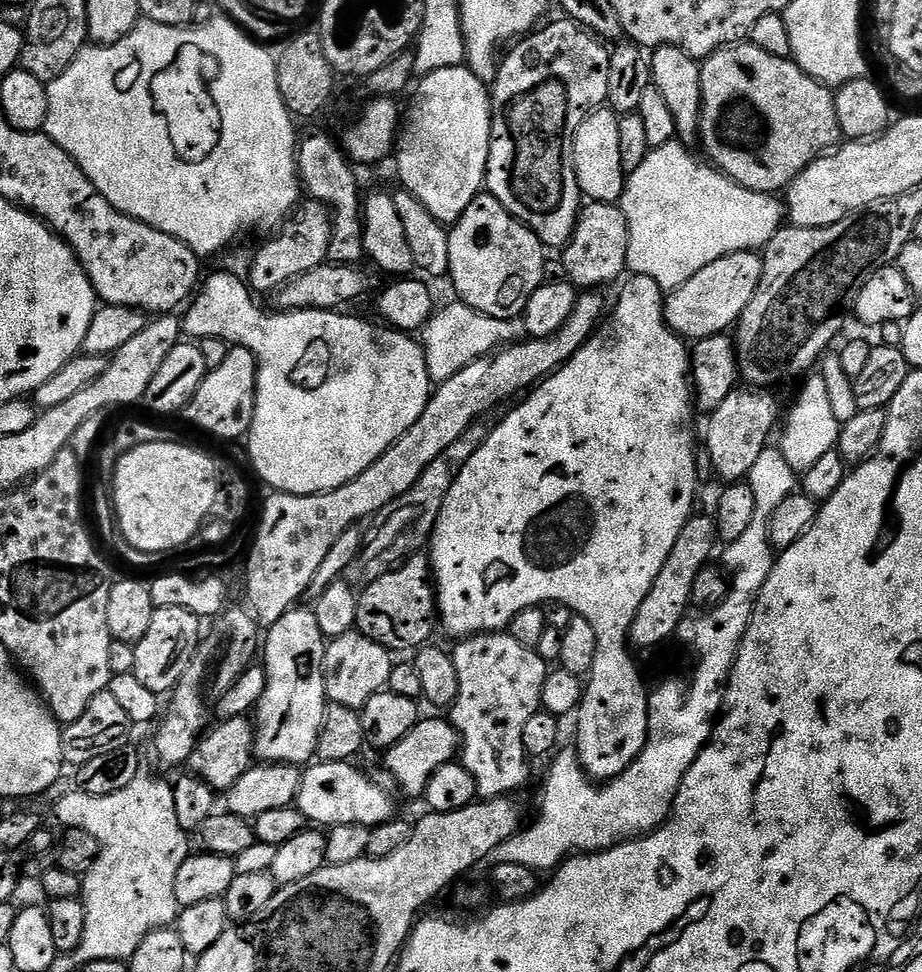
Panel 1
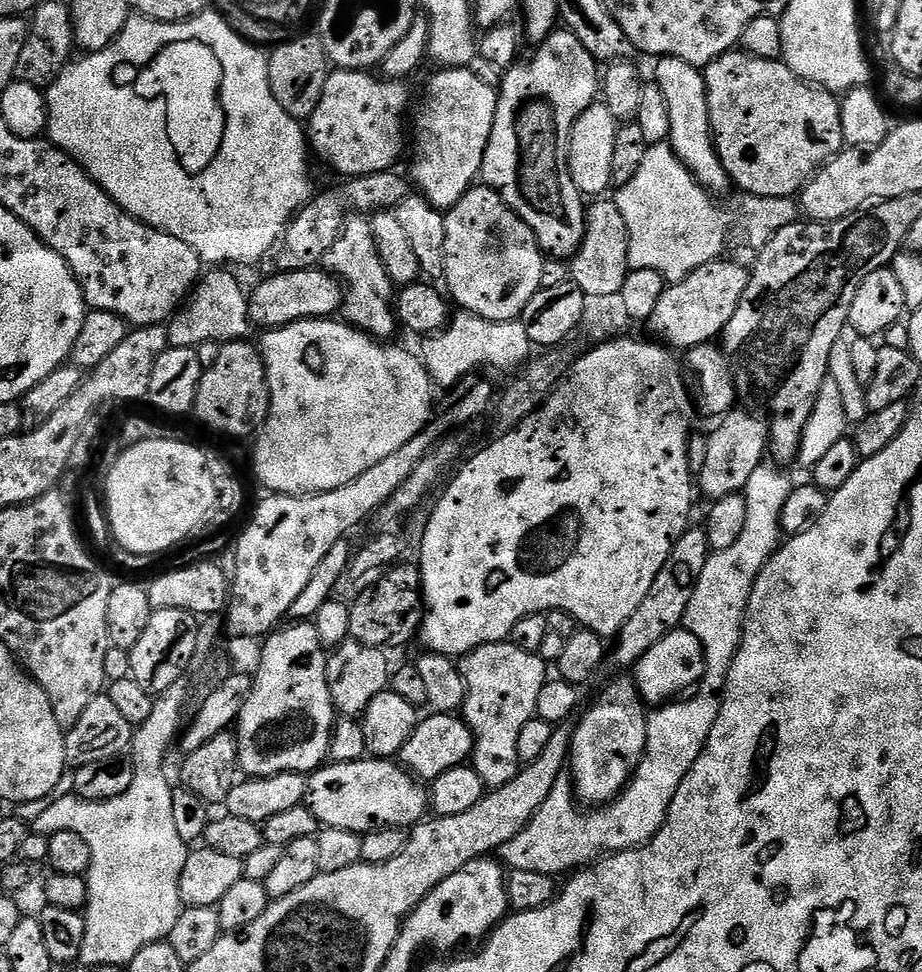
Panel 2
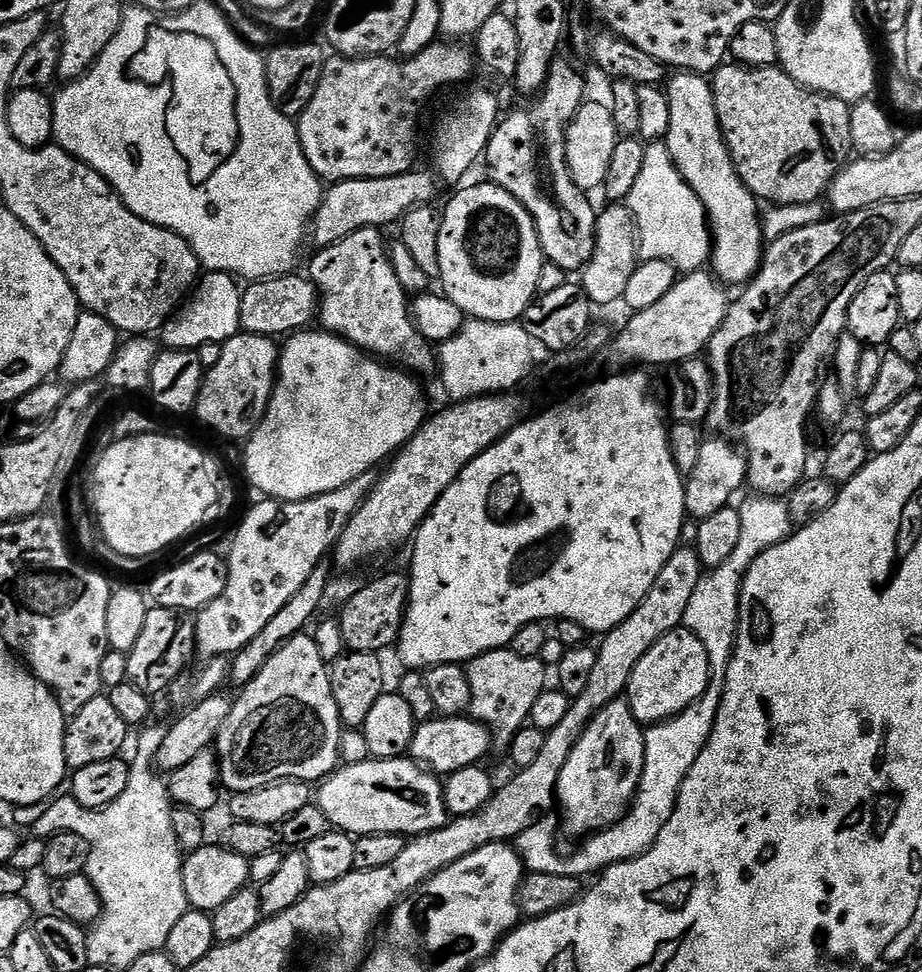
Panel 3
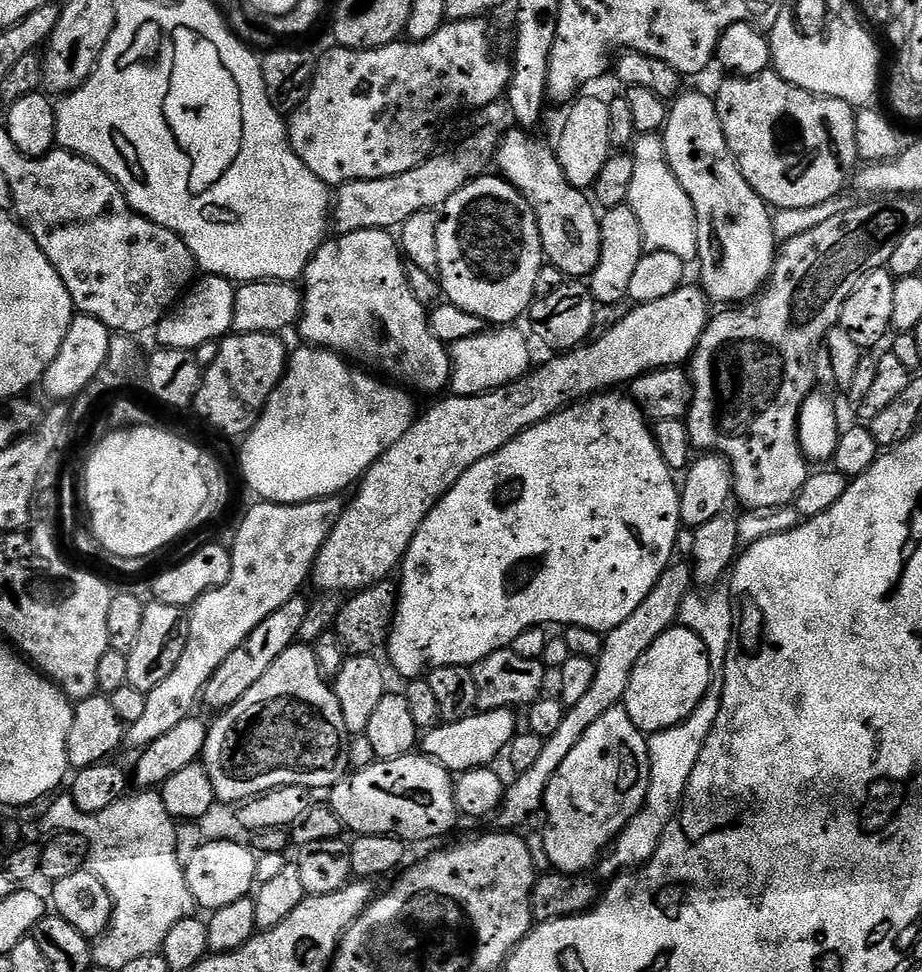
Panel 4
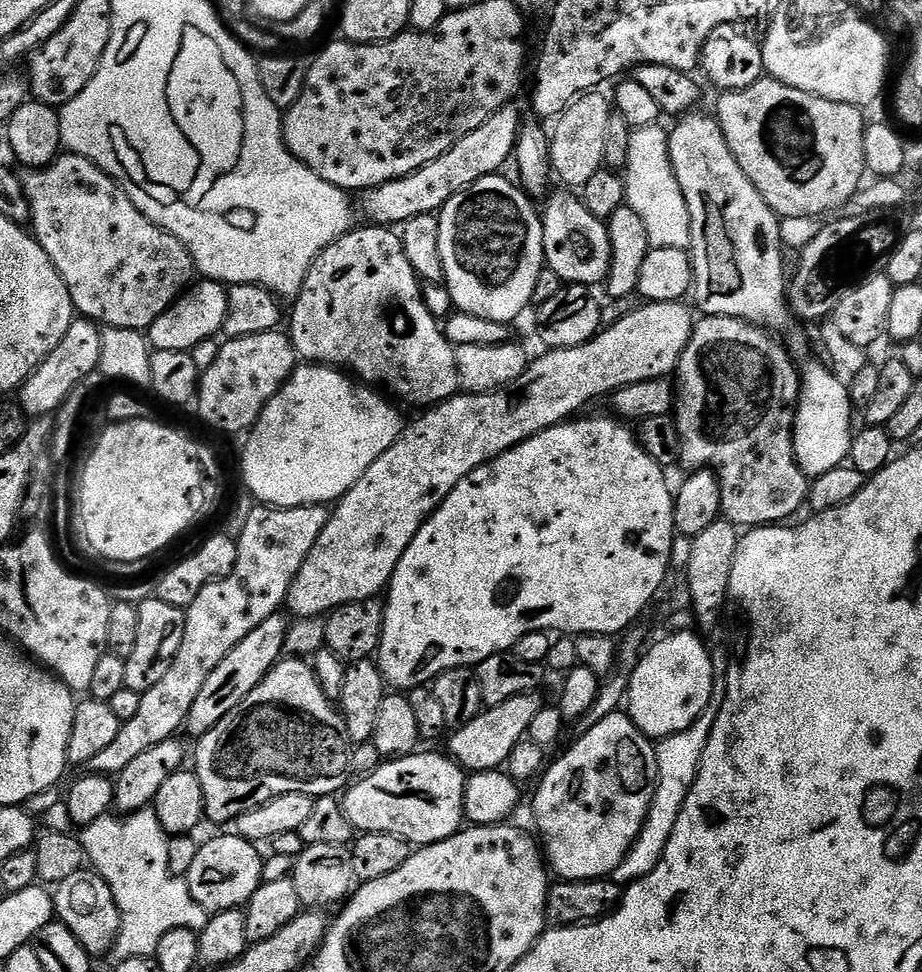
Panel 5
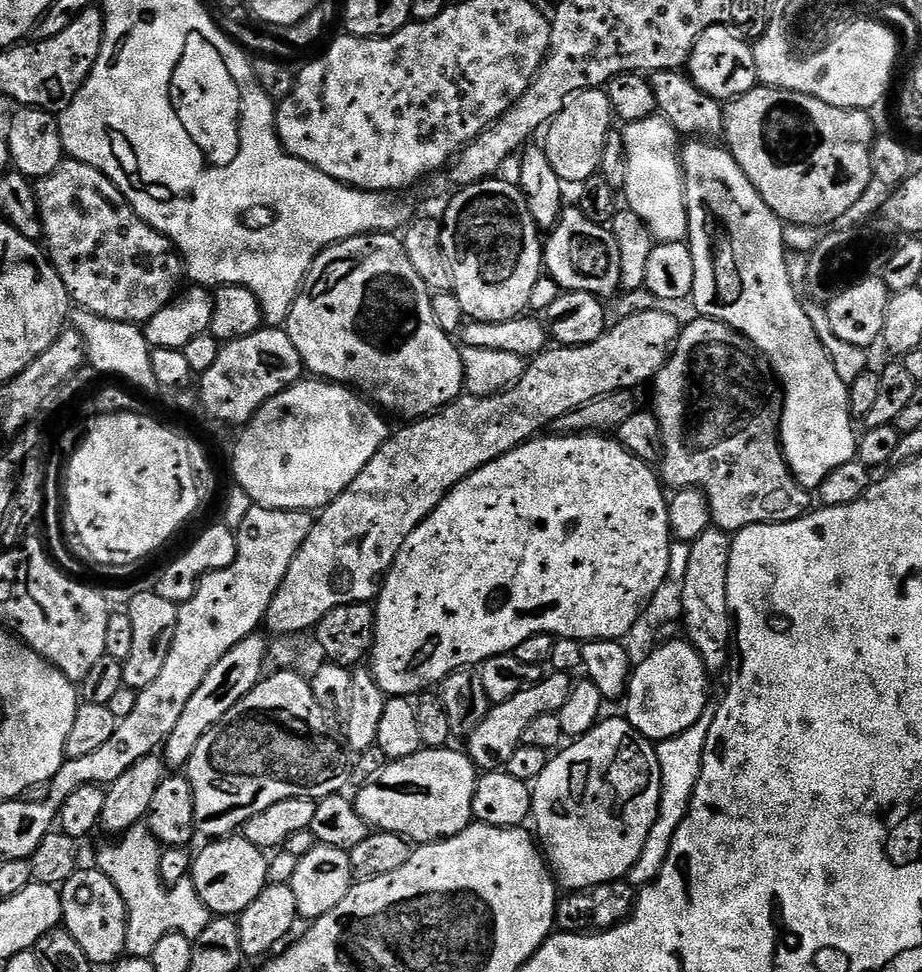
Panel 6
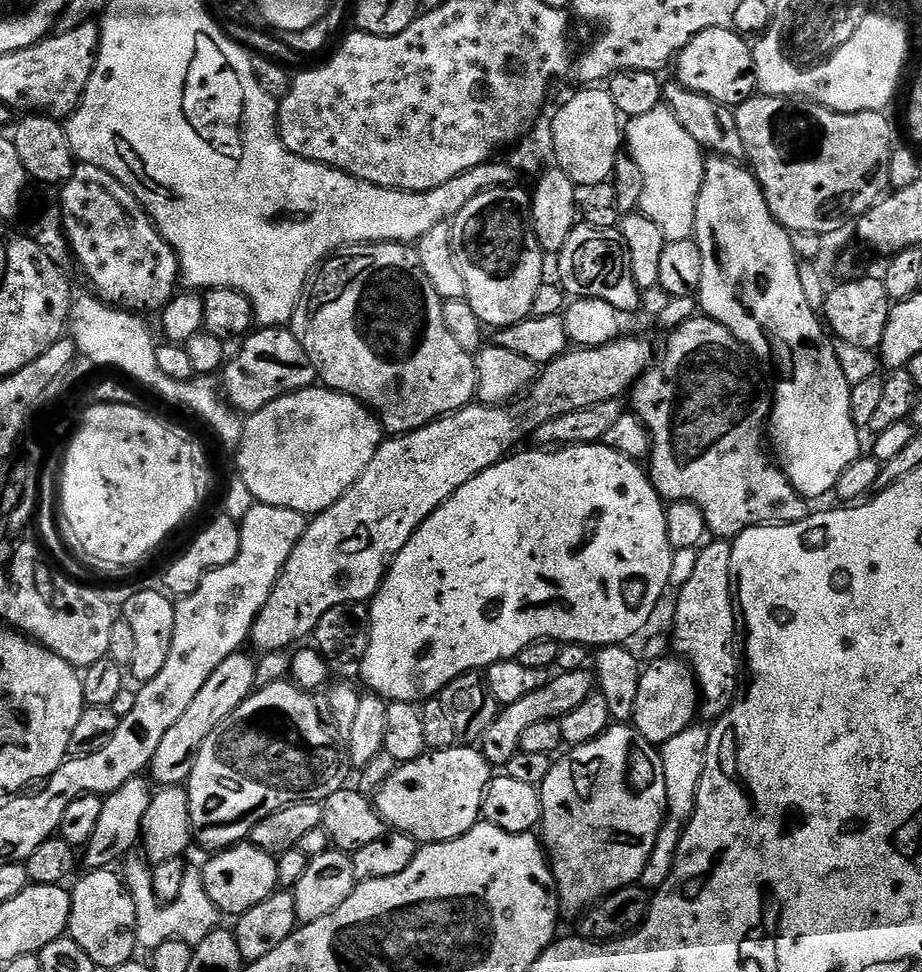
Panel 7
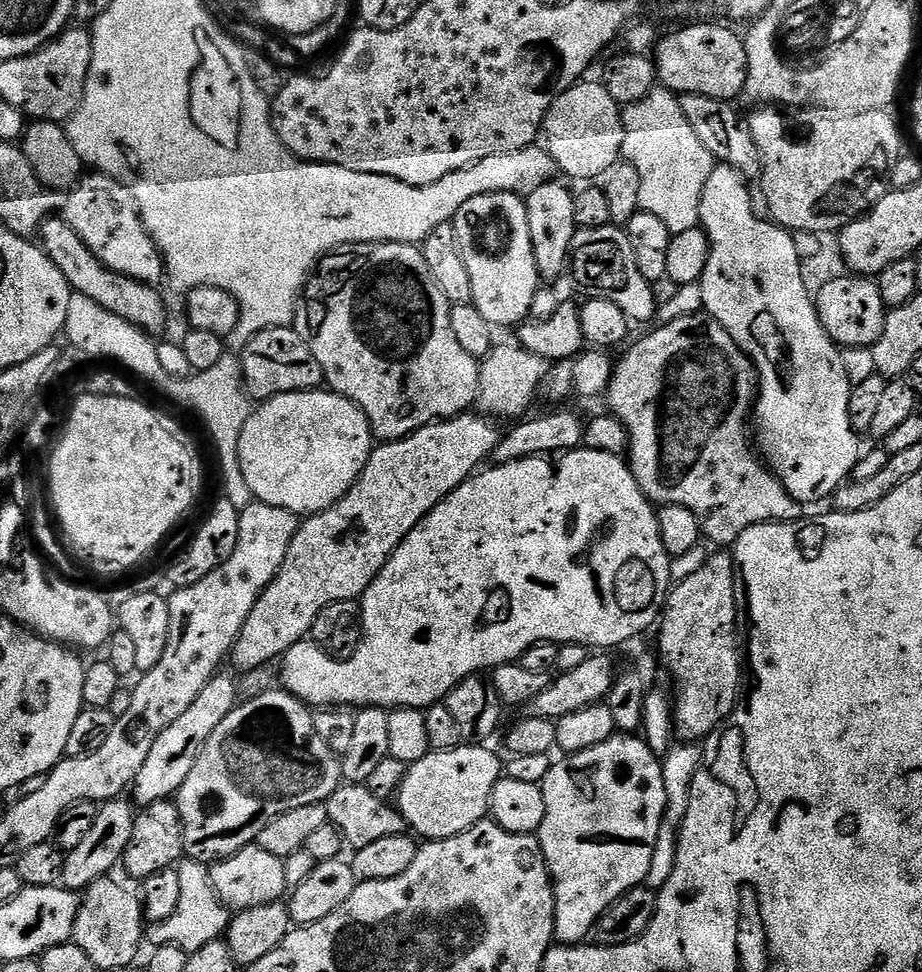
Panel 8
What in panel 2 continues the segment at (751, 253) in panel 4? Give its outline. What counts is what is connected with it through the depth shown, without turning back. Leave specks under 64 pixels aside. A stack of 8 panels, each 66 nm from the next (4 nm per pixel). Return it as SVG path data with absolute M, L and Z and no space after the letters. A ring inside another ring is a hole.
M666 56L655 61L654 82L666 94L666 106L670 109L670 134L668 140L676 157L690 170L690 174L706 192L719 194L730 188L730 181L716 153L716 142L712 138L710 110L708 109L708 87L703 71L682 58Z

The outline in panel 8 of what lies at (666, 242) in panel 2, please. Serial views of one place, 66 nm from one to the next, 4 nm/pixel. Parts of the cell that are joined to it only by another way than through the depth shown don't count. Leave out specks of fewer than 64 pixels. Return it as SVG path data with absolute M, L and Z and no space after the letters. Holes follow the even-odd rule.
M663 86L653 88L651 94L642 98L637 104L629 104L623 109L624 118L624 150L623 159L632 164L641 178L640 208L650 214L658 214L662 222L672 233L690 230L700 223L700 199L706 186L706 178L710 178L714 167L714 157L702 142L698 142L698 134L690 130L690 122L686 122L686 114L682 114L682 106L677 93L669 92Z

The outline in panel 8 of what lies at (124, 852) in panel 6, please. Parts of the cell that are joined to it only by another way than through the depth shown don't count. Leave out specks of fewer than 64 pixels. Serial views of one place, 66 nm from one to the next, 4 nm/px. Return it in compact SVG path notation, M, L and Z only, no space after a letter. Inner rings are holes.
M181 859L178 871L182 878L182 898L178 898L178 910L170 914L170 918L161 924L151 925L146 932L147 943L153 949L169 944L189 954L202 950L210 942L221 939L227 933L230 923L230 909L218 898L212 885L212 874L209 865Z

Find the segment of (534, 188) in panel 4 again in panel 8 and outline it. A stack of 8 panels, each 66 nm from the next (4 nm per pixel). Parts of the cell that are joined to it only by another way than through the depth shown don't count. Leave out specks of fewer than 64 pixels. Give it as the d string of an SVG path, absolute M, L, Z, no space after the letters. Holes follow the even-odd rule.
M620 226L606 228L581 228L572 239L570 276L589 297L614 302L628 320L649 323L657 315L657 304L652 285L642 278L638 262L634 258L634 246L630 246L627 231Z

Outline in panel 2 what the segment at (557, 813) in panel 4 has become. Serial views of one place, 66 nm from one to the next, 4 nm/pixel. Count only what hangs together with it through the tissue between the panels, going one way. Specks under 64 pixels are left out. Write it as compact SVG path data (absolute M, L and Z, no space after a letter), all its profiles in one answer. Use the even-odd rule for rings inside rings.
M631 694L600 696L596 705L582 716L579 717L580 725L575 725L572 734L570 775L575 795L585 805L603 806L624 791L624 787L636 773L641 758L644 757L648 712L640 697Z

